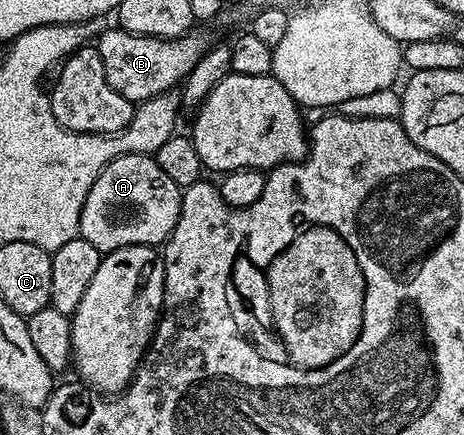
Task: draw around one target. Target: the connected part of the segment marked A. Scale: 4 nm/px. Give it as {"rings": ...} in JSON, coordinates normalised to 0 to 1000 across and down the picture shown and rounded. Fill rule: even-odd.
{"rings":[[[261,356],[248,370],[233,375],[222,398],[213,398],[205,425],[196,425],[196,444],[188,444],[188,462],[179,462],[172,547],[196,554],[196,563],[205,563],[205,572],[213,572],[220,582],[282,563],[338,568],[353,561],[386,508],[390,441],[392,432],[351,398],[332,359]]]}

